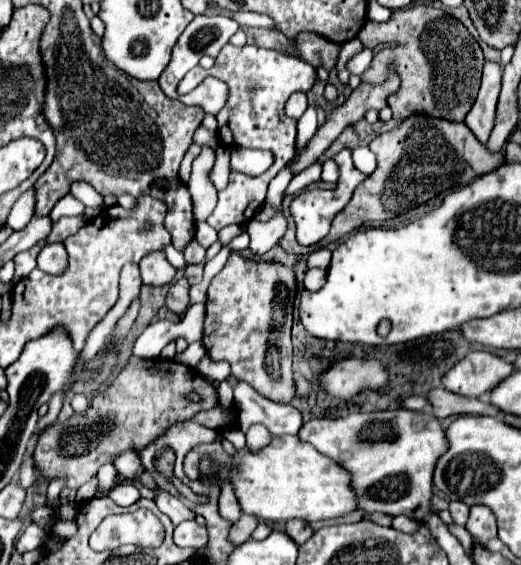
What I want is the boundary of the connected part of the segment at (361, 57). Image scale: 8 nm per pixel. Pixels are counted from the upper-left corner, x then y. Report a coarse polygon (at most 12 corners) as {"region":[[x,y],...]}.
{"region":[[366,47],[348,63],[350,73],[360,77],[368,71],[374,51]]}

